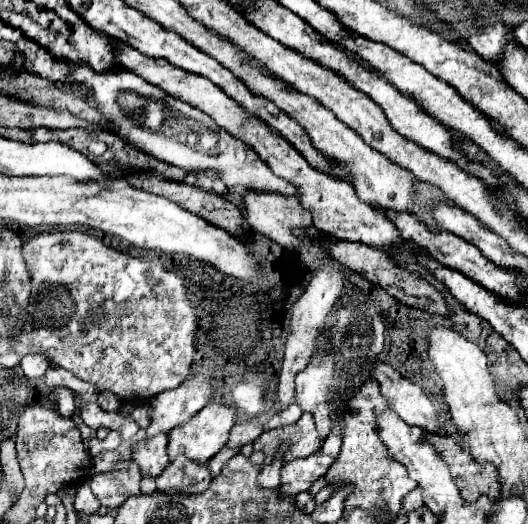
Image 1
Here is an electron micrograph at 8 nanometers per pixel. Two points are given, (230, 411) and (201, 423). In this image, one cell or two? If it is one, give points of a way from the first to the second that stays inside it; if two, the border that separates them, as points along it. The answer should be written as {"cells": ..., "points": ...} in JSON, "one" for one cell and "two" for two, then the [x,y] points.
{"cells":"one","points":[[215,421]]}

